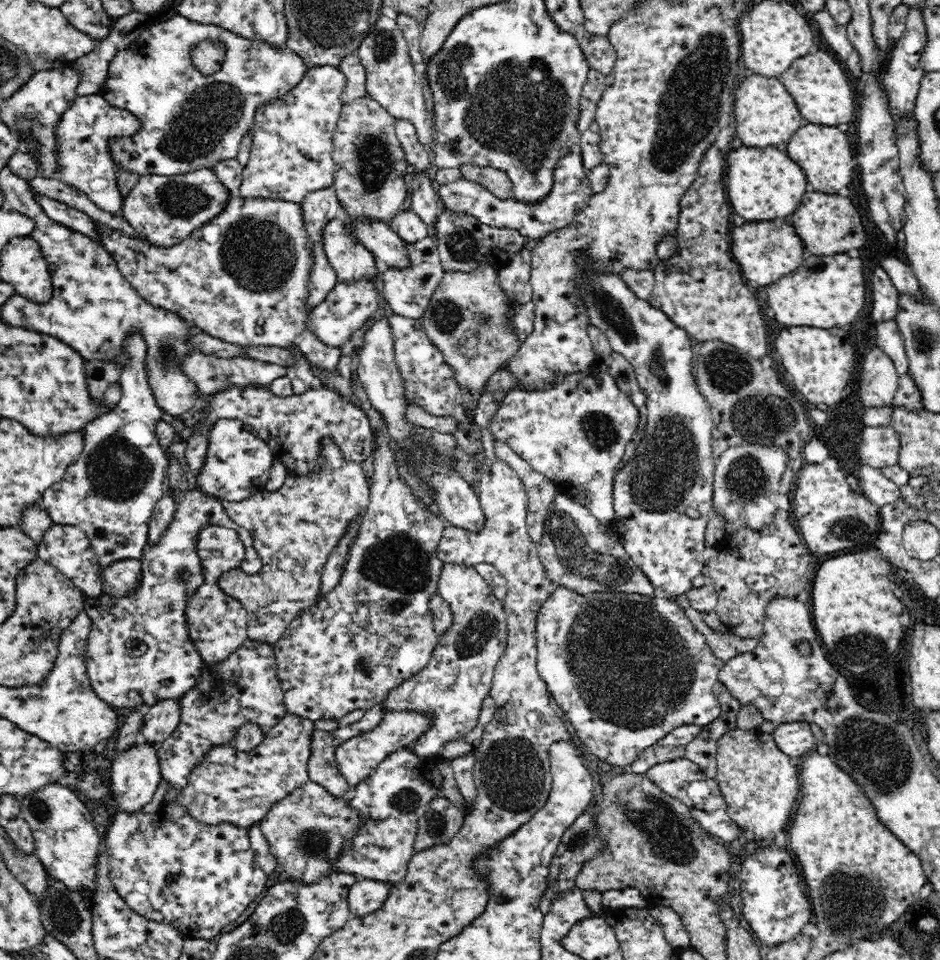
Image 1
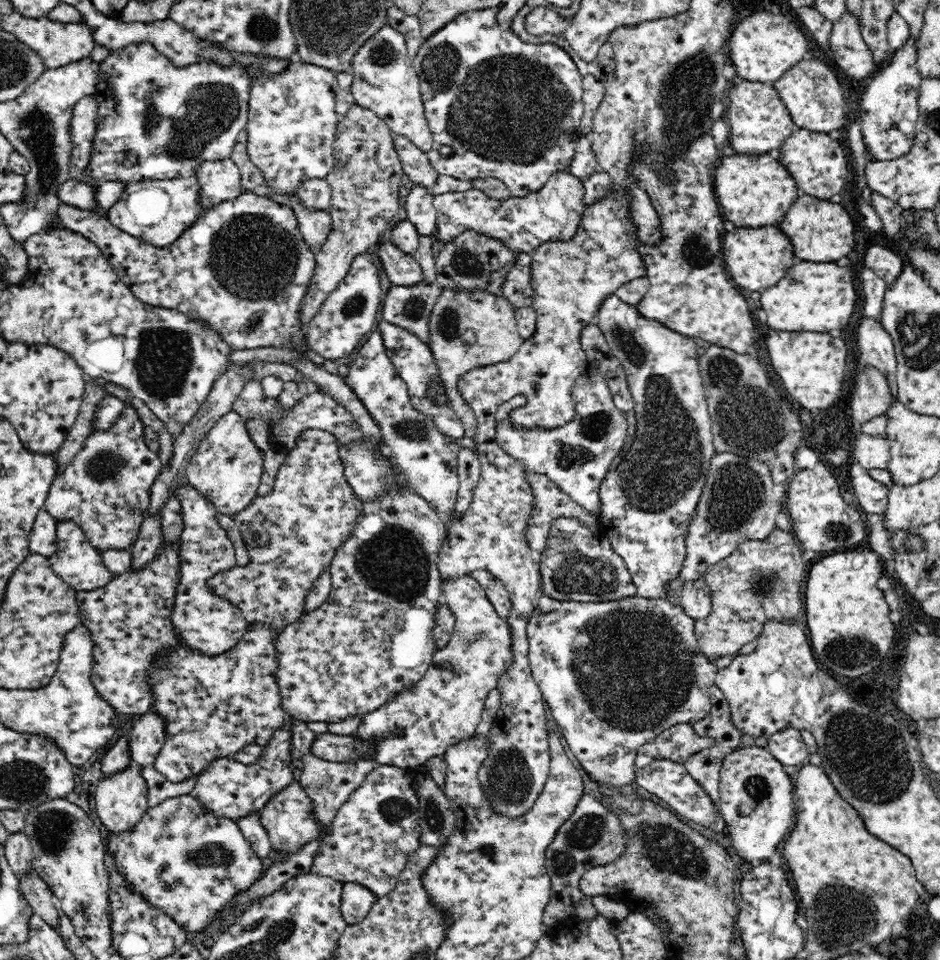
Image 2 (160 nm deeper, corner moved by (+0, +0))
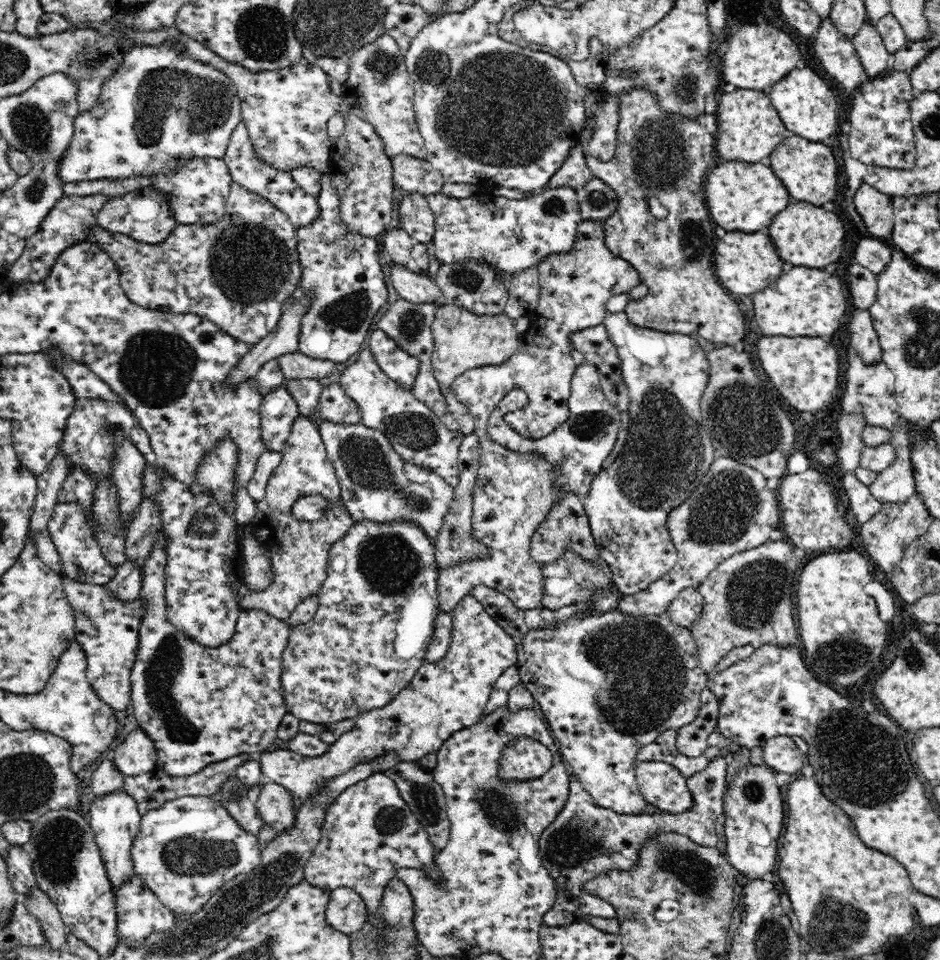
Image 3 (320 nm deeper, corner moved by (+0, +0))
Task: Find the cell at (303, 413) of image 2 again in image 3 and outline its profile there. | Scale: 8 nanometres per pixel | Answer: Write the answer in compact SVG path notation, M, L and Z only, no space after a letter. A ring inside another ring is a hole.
M332 383L322 389L317 408L309 414L313 422L332 422L344 425L357 425L362 420L358 403L349 398L340 383Z

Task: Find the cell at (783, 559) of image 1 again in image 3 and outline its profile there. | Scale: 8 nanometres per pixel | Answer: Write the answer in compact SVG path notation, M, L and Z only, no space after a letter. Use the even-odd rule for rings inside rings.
M786 538L770 541L756 548L742 549L723 560L697 591L704 598L702 616L691 627L697 644L700 668L711 676L715 666L732 648L746 646L759 649L765 643L792 645L800 642L796 622L792 620L792 586L800 560L794 556L794 546Z

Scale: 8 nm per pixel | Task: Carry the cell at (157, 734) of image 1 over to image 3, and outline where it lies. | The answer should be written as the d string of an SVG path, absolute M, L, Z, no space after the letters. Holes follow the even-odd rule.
M142 728L128 734L120 746L114 750L113 763L123 773L123 776L136 776L137 774L150 772L156 766L156 744L148 733Z

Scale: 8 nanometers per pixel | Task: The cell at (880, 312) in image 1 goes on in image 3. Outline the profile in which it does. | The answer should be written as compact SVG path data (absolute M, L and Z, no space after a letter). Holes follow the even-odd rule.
M860 264L848 268L848 290L852 295L852 304L856 309L867 310L876 300L877 276Z

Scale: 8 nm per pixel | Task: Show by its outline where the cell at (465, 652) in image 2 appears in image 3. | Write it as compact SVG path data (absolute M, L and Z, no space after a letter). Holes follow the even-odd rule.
M466 593L458 601L457 606L450 612L452 616L452 637L448 652L440 661L426 661L423 667L416 672L406 688L403 688L394 699L382 708L372 709L354 718L354 729L342 734L337 742L330 746L330 750L318 758L305 758L288 749L277 749L258 755L263 779L276 784L282 784L290 789L294 795L296 812L305 802L305 798L315 793L315 788L324 777L334 777L338 773L348 772L357 764L365 761L382 758L386 754L395 754L397 762L418 762L423 756L440 750L446 740L456 732L479 723L484 715L486 702L490 698L493 684L508 668L517 664L517 642L504 630L502 626L488 614L484 606L476 601L472 593Z

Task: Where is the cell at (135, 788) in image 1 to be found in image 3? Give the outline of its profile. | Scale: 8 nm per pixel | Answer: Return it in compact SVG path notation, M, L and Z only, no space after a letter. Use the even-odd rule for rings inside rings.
M123 789L106 796L96 796L89 808L89 824L95 832L95 843L99 845L103 863L107 867L108 879L111 881L113 892L116 886L124 882L126 878L134 876L133 862L129 856L131 846L136 834L139 832L141 814L137 811L135 800L126 794Z

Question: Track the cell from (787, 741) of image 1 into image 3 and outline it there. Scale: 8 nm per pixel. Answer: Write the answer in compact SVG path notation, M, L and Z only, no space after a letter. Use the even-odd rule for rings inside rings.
M776 736L763 744L763 758L777 773L795 774L803 767L806 756L788 736Z

